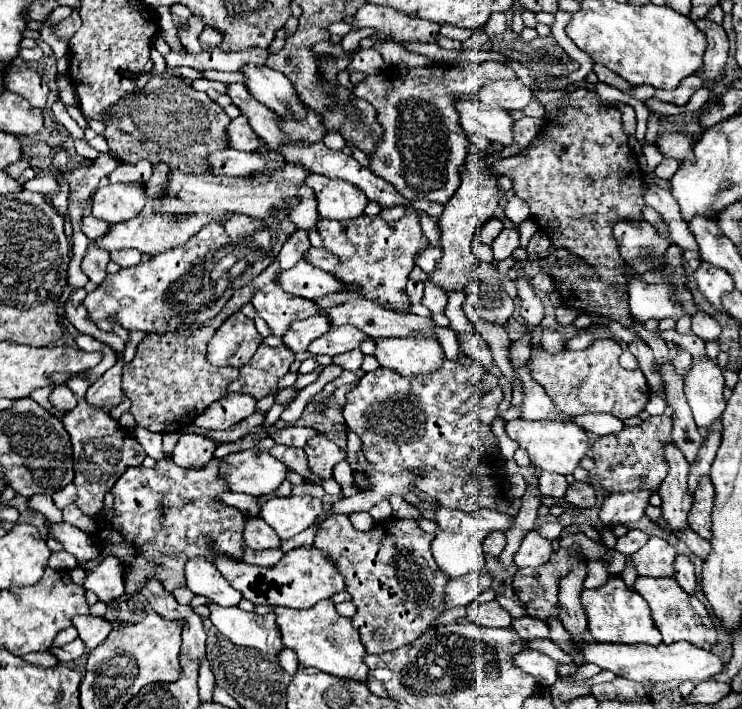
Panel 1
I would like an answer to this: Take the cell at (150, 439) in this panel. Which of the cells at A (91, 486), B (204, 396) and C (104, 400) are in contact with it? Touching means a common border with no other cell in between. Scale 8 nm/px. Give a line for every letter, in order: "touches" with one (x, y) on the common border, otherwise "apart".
A: touches (139, 442)
B: touches (149, 430)
C: apart

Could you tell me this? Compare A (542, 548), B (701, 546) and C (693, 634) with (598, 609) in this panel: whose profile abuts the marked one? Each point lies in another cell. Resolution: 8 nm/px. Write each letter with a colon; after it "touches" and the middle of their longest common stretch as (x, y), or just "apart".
A: apart
B: apart
C: touches (650, 613)

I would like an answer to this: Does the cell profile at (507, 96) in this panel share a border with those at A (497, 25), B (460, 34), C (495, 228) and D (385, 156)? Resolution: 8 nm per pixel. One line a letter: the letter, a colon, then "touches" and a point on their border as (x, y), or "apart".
A: apart
B: apart
C: apart
D: touches (495, 81)

